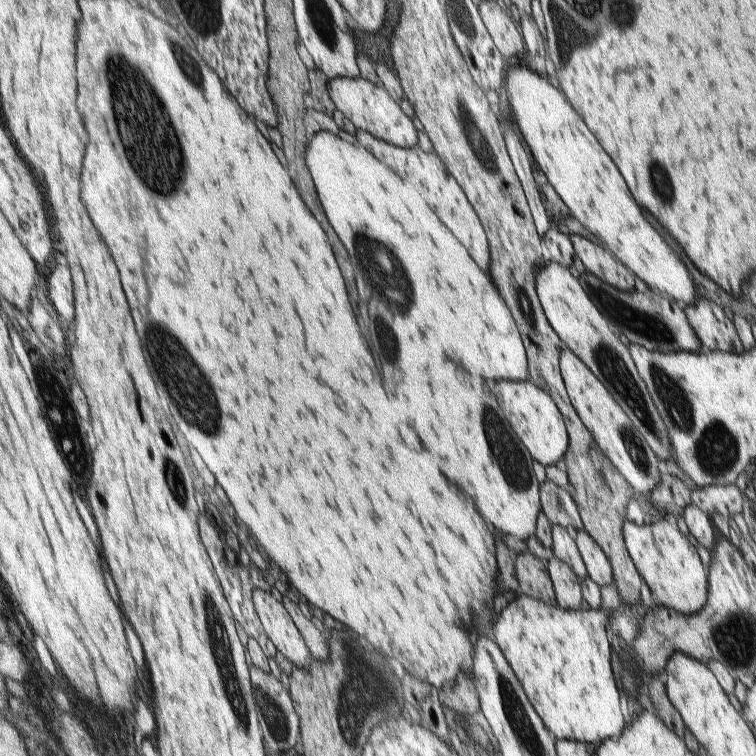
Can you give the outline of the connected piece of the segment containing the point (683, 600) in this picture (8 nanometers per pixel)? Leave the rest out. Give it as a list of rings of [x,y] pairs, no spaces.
[[[664,518],[654,523],[647,521],[641,526],[626,520],[624,540],[636,570],[646,580],[658,604],[686,616],[698,614],[707,605],[708,580],[704,564],[698,558],[696,546],[692,546],[692,542],[679,529],[673,528]]]

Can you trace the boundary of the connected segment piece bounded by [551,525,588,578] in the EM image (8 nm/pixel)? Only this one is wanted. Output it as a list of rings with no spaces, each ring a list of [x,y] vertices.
[[[552,525],[551,537],[553,554],[556,555],[556,558],[560,558],[564,564],[571,566],[571,569],[579,574],[580,578],[588,577],[586,565],[576,546],[574,533],[567,528],[562,528],[562,526]]]

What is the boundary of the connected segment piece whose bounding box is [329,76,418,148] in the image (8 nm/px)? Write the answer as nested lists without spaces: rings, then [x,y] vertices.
[[[361,76],[358,78],[338,77],[329,81],[329,89],[338,109],[352,120],[354,129],[366,130],[374,138],[380,138],[400,148],[418,146],[418,132],[416,132],[414,122],[404,114],[404,110],[394,102],[388,91],[384,90],[384,86],[372,84]]]

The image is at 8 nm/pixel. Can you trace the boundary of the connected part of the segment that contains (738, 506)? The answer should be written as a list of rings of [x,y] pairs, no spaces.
[[[736,484],[730,486],[706,486],[691,491],[691,500],[704,514],[709,517],[718,512],[730,520],[737,513],[742,512],[744,494]]]

